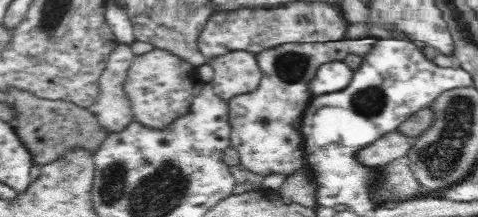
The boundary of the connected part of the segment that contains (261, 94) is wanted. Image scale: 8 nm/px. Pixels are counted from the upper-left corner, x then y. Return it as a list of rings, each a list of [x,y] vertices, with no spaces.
[[[377,38],[345,39],[325,43],[281,44],[255,53],[262,76],[257,89],[228,100],[231,124],[230,145],[240,155],[240,164],[257,175],[291,175],[305,163],[300,148],[301,136],[296,124],[309,105],[308,83],[315,77],[319,65],[343,61],[349,54],[365,57]]]

